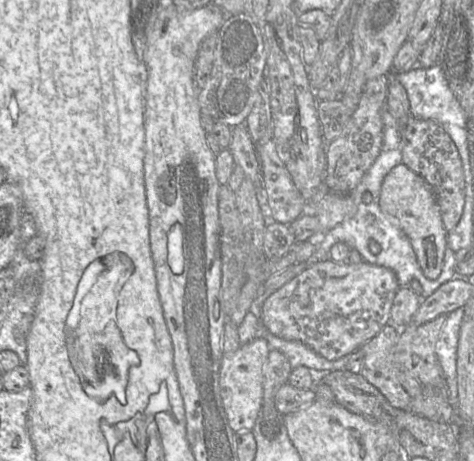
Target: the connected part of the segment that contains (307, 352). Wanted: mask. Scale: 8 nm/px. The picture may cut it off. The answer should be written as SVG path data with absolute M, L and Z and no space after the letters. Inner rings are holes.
M261 323L258 325L256 337L264 338L271 349L282 352L289 360L292 369L306 367L318 372L346 370L348 356L328 360L300 341L290 341L275 336Z

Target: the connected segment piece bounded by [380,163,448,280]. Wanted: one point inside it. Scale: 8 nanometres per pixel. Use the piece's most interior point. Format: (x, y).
(406, 198)

